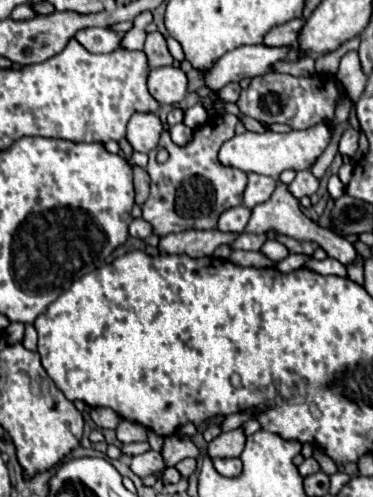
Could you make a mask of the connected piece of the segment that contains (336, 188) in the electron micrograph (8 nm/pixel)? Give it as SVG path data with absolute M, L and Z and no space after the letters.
M332 175L329 178L327 190L333 200L338 199L345 193L345 186L342 184L338 175Z

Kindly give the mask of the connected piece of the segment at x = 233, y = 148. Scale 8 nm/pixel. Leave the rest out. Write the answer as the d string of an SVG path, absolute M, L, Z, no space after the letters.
M320 122L314 124L312 128L306 130L290 130L288 134L276 134L276 132L264 132L264 134L254 134L254 132L244 132L236 134L232 140L224 142L224 146L218 152L218 158L226 166L240 168L244 172L256 172L256 174L266 174L278 180L278 174L284 170L310 170L314 162L322 156L326 146L330 144L334 136L334 126L330 122Z

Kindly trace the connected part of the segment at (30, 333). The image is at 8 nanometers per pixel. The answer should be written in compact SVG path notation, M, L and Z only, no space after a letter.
M26 324L26 334L24 334L24 348L28 348L30 352L37 350L38 334L33 324Z

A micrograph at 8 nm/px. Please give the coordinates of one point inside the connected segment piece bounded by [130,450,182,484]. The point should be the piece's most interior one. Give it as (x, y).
(150, 463)

